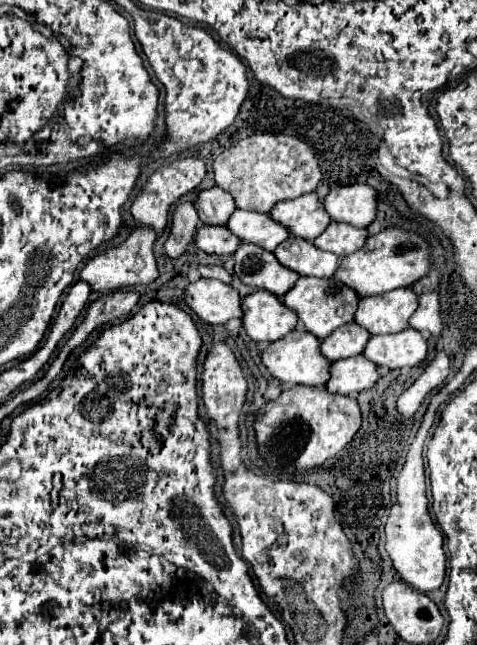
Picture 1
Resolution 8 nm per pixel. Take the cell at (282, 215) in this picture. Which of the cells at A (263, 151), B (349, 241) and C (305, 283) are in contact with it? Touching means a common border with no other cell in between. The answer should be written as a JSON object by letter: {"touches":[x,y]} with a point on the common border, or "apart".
{"A":{"touches":[293,198]},"B":{"touches":[322,232]},"C":"apart"}

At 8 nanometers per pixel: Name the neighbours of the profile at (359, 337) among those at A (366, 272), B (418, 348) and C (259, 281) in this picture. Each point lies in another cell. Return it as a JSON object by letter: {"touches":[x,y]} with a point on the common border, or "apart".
{"A":"apart","B":{"touches":[366,344]},"C":"apart"}

